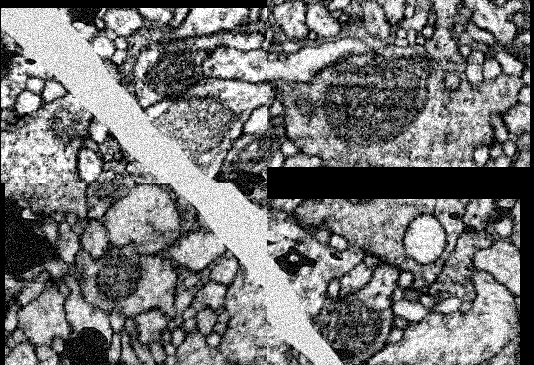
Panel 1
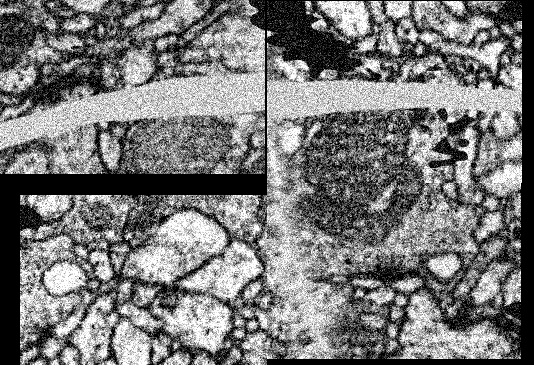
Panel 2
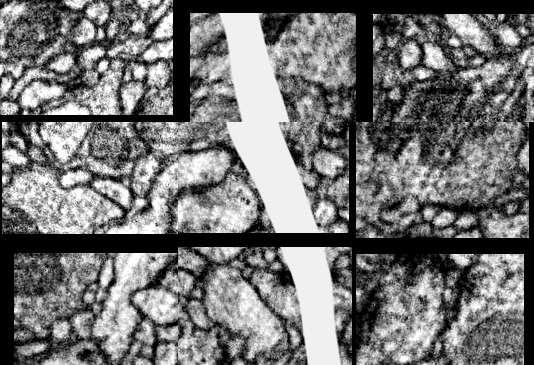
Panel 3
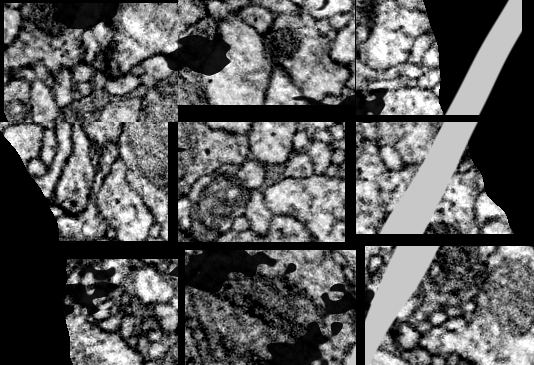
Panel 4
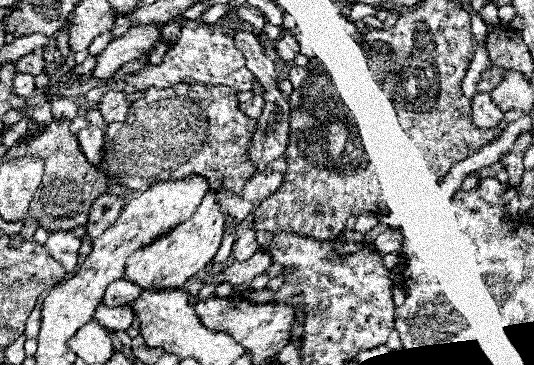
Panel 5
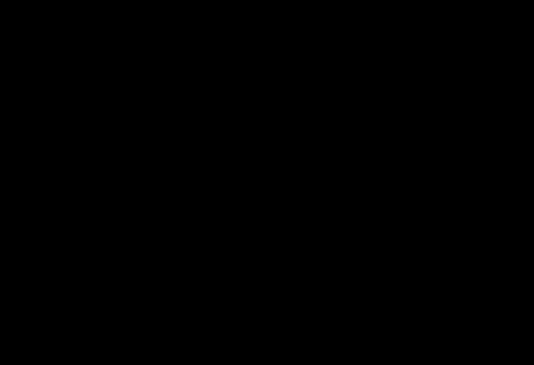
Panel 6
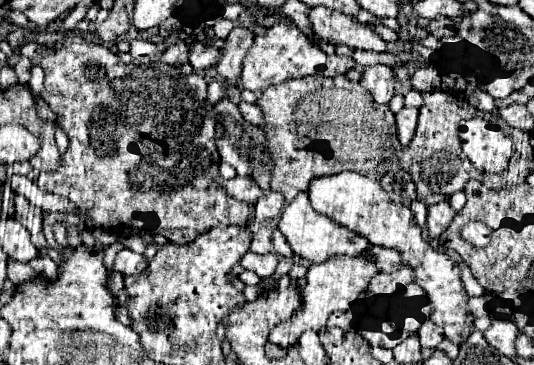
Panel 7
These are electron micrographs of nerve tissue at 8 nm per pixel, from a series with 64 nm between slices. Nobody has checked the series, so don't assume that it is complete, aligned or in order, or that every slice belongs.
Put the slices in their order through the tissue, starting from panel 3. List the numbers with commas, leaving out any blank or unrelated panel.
3, 5, 7, 2, 4, 1

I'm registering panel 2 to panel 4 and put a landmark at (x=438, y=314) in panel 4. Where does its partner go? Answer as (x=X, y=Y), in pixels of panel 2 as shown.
(x=395, y=318)

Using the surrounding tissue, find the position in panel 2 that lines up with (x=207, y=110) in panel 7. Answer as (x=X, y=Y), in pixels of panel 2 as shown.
(x=302, y=160)

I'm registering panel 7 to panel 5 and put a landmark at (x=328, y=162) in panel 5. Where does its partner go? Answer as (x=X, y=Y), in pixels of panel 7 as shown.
(x=177, y=176)

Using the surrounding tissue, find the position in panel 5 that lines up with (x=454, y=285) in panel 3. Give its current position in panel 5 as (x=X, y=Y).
(x=392, y=268)

